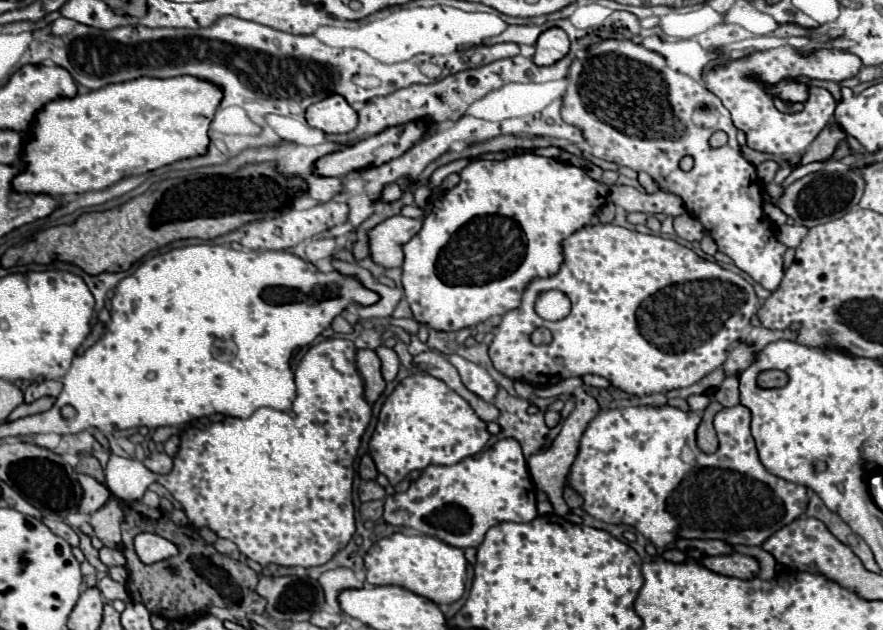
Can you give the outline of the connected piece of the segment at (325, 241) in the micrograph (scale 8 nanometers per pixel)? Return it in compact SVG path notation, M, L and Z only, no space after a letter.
M318 238L318 240L310 240L306 244L306 258L310 262L318 262L324 258L330 258L336 250L336 240L334 238Z

